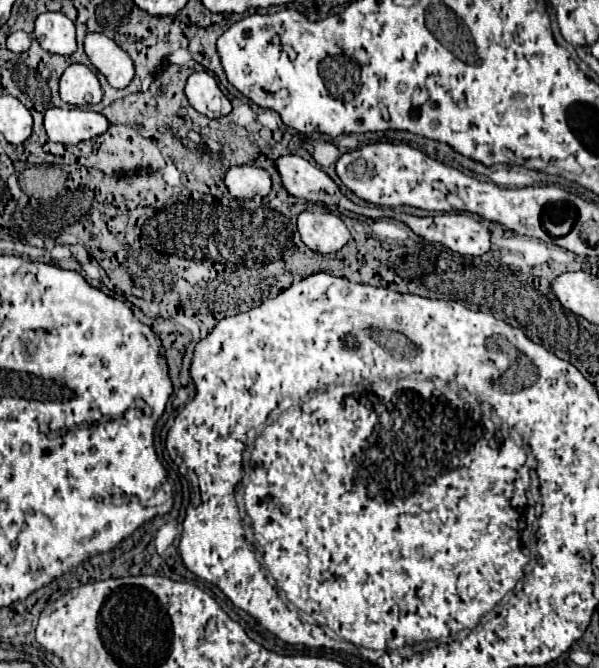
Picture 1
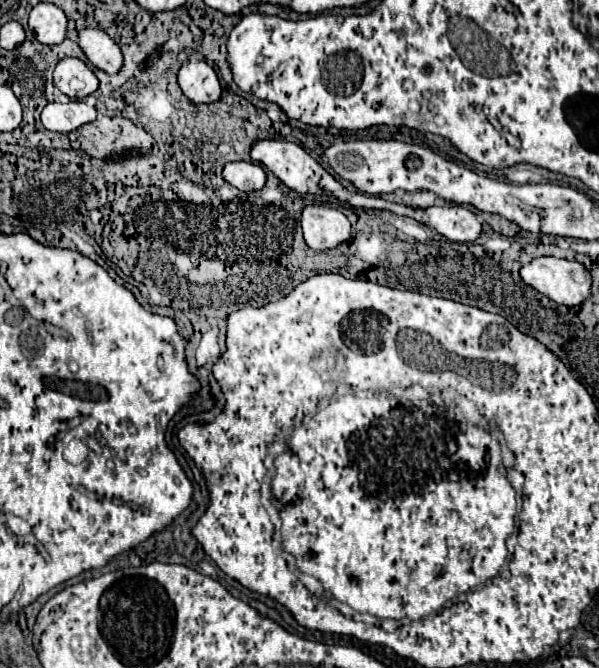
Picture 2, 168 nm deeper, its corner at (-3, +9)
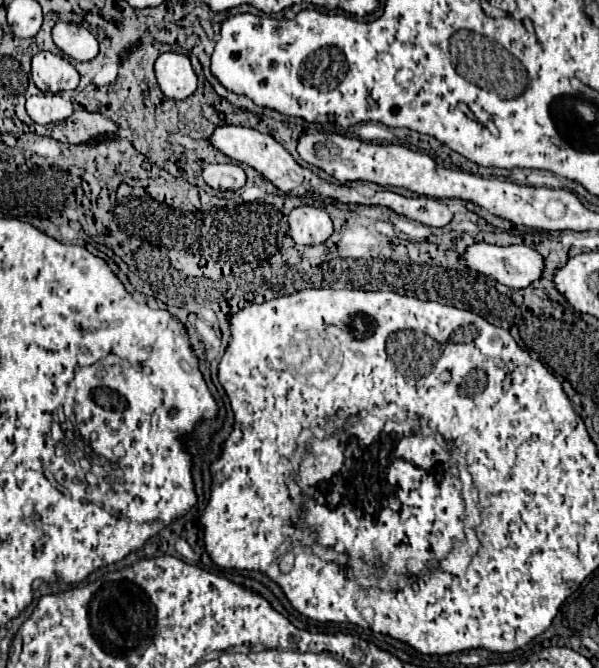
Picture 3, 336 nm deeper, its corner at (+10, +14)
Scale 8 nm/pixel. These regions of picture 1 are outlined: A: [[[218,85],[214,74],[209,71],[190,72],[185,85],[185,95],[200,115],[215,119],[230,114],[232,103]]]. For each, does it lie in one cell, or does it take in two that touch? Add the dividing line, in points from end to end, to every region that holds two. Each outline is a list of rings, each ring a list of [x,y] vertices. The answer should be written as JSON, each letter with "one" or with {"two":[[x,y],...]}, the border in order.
{"A":"one"}

